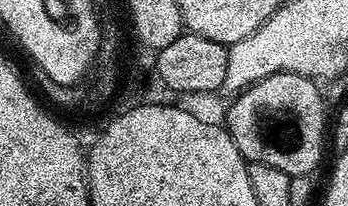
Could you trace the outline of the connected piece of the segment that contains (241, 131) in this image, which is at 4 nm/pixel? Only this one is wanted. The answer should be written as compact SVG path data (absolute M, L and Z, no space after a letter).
M277 72L229 101L224 127L247 162L276 166L290 177L314 174L322 160L322 147L328 144L326 100L317 86L309 76Z

